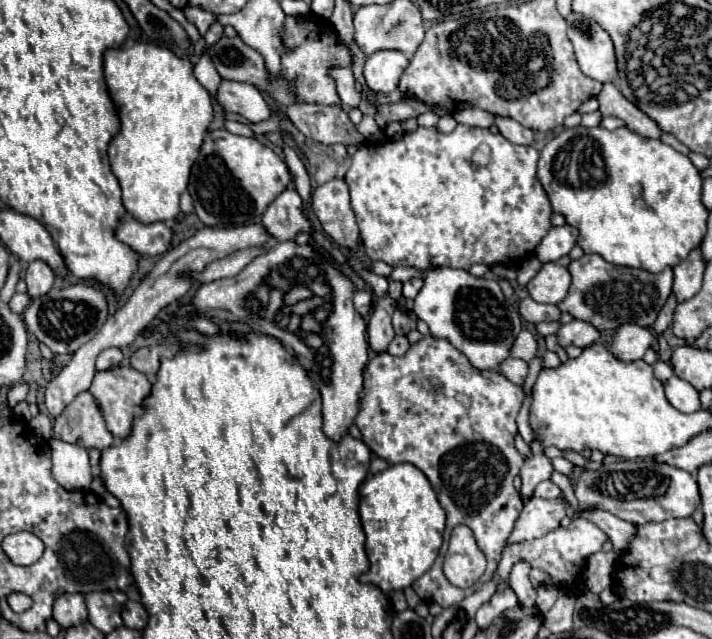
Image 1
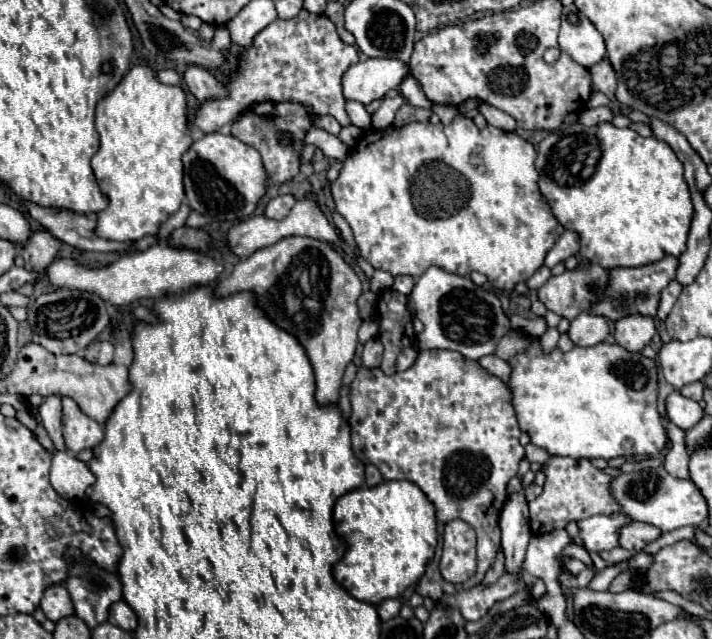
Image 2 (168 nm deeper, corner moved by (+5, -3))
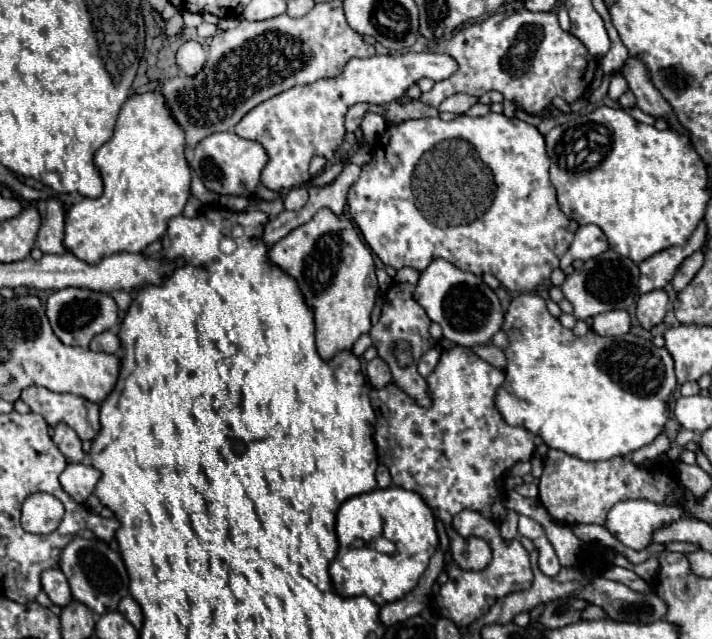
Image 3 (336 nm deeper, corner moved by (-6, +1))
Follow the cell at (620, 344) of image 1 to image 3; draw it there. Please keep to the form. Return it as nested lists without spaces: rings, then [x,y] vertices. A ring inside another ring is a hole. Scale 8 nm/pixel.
[[[662,289],[640,295],[636,303],[636,319],[642,325],[642,329],[650,331],[656,325],[660,325],[666,315],[666,307],[668,307],[668,295]]]

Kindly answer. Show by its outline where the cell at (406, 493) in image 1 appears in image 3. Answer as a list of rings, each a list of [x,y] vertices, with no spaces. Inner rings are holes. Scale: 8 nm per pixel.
[[[396,485],[344,501],[336,515],[336,535],[340,549],[330,565],[336,593],[342,597],[364,595],[376,605],[396,601],[410,593],[440,545],[432,509],[416,491]]]

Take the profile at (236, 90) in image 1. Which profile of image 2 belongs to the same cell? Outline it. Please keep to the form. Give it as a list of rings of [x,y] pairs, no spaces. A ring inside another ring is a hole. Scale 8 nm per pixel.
[[[189,65],[185,69],[183,81],[185,81],[187,89],[197,97],[197,101],[205,101],[205,99],[215,99],[215,97],[227,95],[225,87],[207,69],[197,67],[197,65]]]

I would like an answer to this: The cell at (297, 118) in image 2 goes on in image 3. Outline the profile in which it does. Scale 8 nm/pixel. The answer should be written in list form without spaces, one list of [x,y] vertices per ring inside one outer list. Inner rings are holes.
[[[406,53],[374,55],[348,61],[344,73],[332,79],[320,79],[312,85],[296,85],[276,97],[260,103],[236,125],[236,133],[264,145],[270,161],[262,171],[262,183],[272,191],[288,191],[310,179],[308,163],[314,155],[330,159],[344,137],[344,115],[354,103],[390,103],[406,93],[420,79],[448,79],[456,71],[456,61],[444,53]]]

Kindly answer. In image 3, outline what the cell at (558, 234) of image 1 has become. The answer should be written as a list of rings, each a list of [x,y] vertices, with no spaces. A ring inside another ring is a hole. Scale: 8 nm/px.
[[[582,225],[578,227],[572,245],[560,259],[560,268],[564,271],[577,259],[588,261],[592,257],[598,257],[608,249],[608,241],[604,233],[596,225]]]

